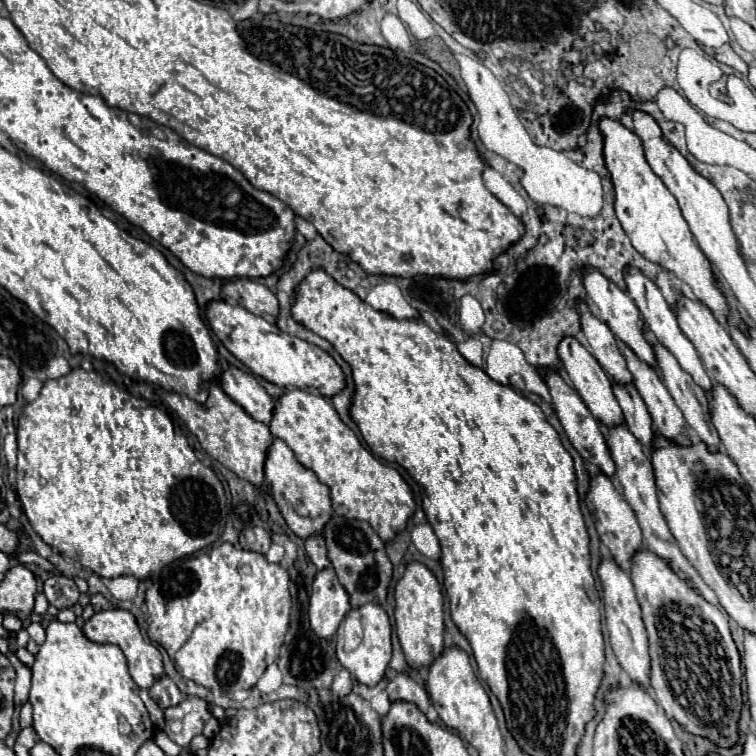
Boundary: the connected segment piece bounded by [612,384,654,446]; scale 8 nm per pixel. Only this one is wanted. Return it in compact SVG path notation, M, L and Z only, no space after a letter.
M612 384L612 390L624 412L624 422L630 428L630 432L638 438L638 442L642 442L644 446L650 446L652 434L654 434L652 418L638 390L632 384Z

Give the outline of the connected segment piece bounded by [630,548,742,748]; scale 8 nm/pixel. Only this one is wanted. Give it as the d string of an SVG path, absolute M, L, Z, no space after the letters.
M640 548L632 556L630 578L636 590L638 604L642 608L642 620L650 640L650 686L654 698L666 710L666 714L678 720L688 732L706 736L718 746L734 746L738 740L736 722L742 710L742 692L740 692L740 654L728 630L728 618L718 606L706 602L694 588L688 586L668 564L668 560L658 554Z

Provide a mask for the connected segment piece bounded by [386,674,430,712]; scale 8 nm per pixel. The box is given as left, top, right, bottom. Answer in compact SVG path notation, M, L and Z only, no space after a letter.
M396 674L386 688L390 700L406 700L406 702L414 702L422 712L428 710L430 700L426 690L408 674Z

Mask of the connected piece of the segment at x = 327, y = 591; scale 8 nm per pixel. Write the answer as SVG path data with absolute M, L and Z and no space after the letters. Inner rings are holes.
M332 566L318 570L310 596L310 626L318 636L332 638L340 620L350 610L346 590L340 586Z

